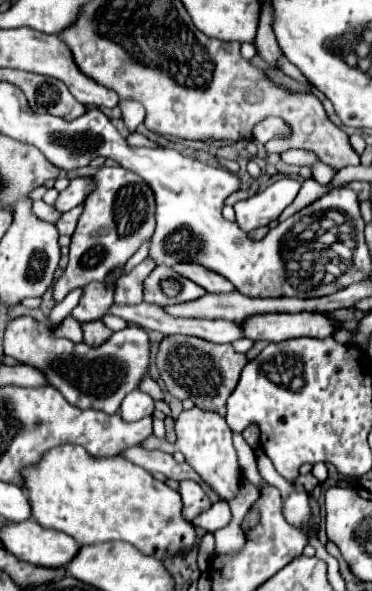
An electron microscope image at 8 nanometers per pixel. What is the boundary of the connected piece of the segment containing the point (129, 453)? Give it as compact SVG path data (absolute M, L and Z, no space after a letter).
M132 446L132 448L128 448L126 452L124 452L124 458L128 458L130 462L134 462L134 464L138 464L138 466L142 466L144 470L148 470L148 472L152 472L152 474L156 474L156 472L160 472L160 474L164 474L166 478L172 478L172 480L194 480L194 482L198 482L204 490L206 490L206 496L210 498L210 502L218 502L218 500L222 500L222 498L218 498L218 494L214 494L200 478L198 478L198 474L188 466L188 464L178 464L174 458L172 458L172 454L166 454L166 452L160 452L160 450L144 450L144 448L140 448L140 446Z

